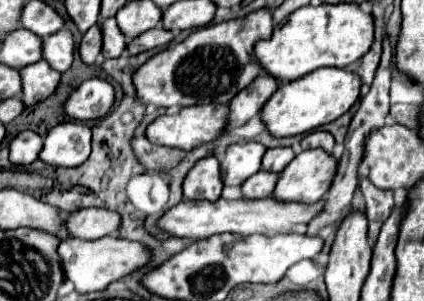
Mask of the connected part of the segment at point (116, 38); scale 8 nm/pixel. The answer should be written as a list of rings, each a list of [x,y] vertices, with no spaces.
[[[114,18],[110,20],[98,20],[102,24],[102,56],[104,58],[118,58],[126,48],[126,38],[118,30],[118,24]]]

